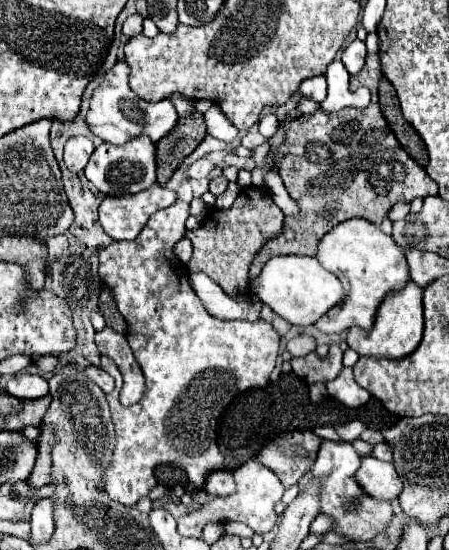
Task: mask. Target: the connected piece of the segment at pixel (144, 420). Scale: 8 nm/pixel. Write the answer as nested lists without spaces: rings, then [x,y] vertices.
[[[177,200],[175,206],[155,212],[137,240],[113,242],[99,252],[101,282],[113,290],[115,304],[127,322],[127,342],[145,374],[143,398],[133,406],[123,406],[119,402],[119,392],[123,386],[121,374],[111,358],[101,356],[101,368],[115,378],[115,390],[107,394],[107,402],[111,408],[117,440],[111,464],[103,466],[101,476],[105,482],[105,492],[115,502],[125,506],[131,506],[143,496],[149,496],[155,486],[155,468],[161,464],[179,466],[195,488],[203,488],[211,472],[223,470],[225,458],[217,446],[217,422],[237,394],[269,384],[279,354],[281,336],[271,324],[263,320],[217,320],[203,308],[201,300],[189,284],[185,266],[173,254],[175,242],[185,234],[187,218],[189,204]]]

